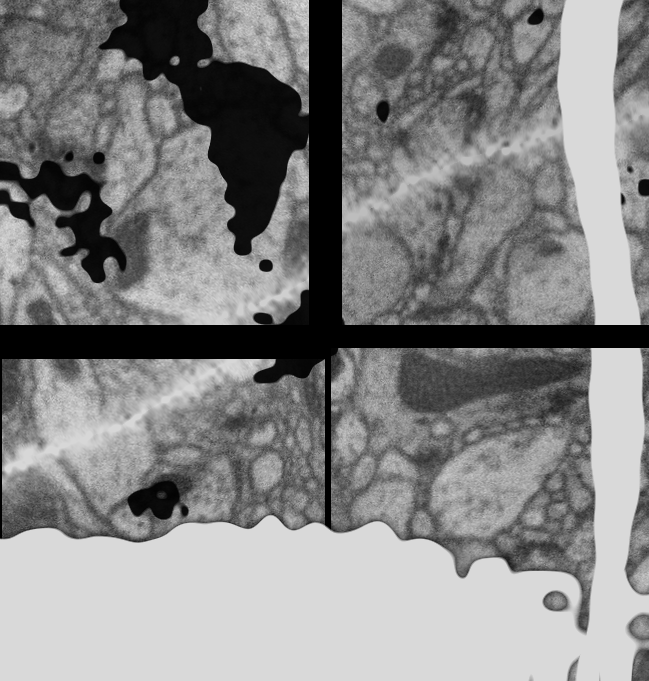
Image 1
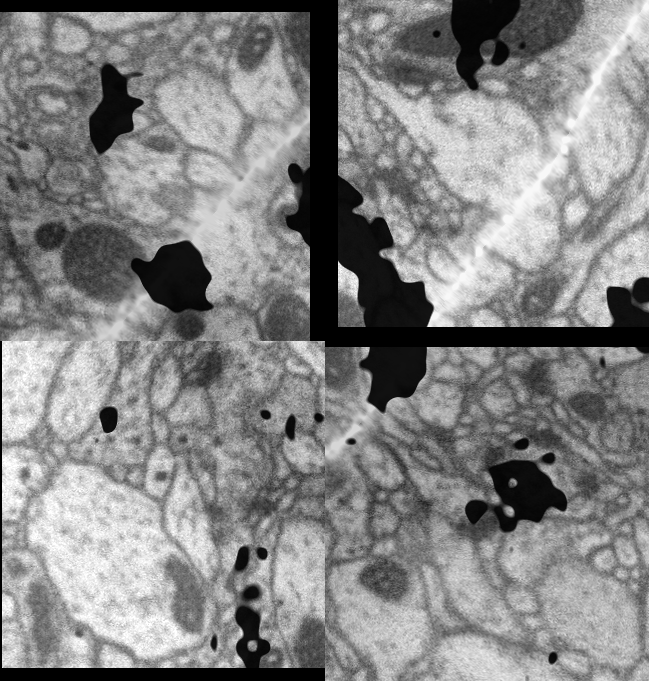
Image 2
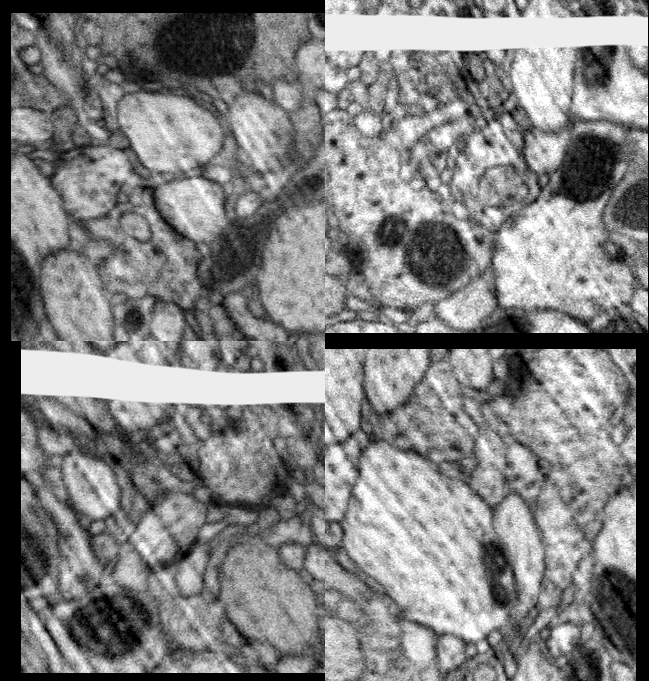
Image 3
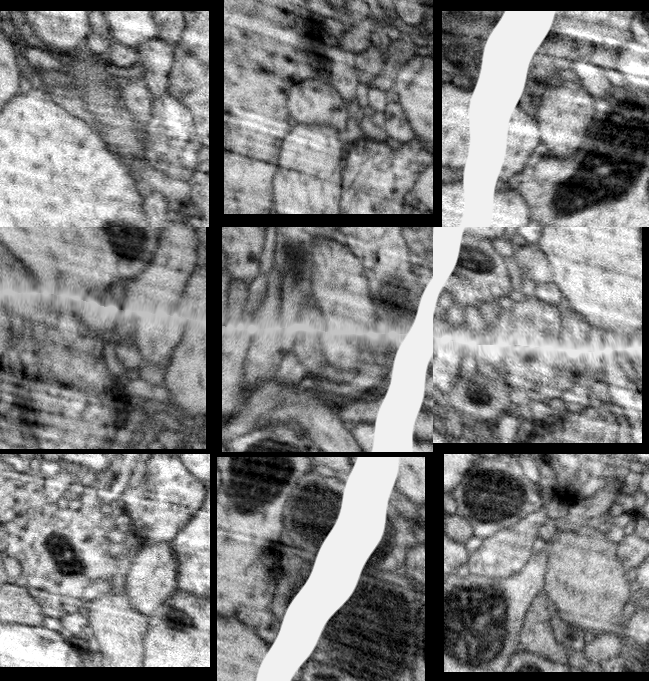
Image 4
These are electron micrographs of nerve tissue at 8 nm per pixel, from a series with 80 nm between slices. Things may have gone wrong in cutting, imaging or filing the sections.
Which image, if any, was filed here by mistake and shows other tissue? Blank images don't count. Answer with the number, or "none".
none

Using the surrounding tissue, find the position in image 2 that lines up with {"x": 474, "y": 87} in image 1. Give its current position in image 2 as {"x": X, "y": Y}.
{"x": 502, "y": 441}

